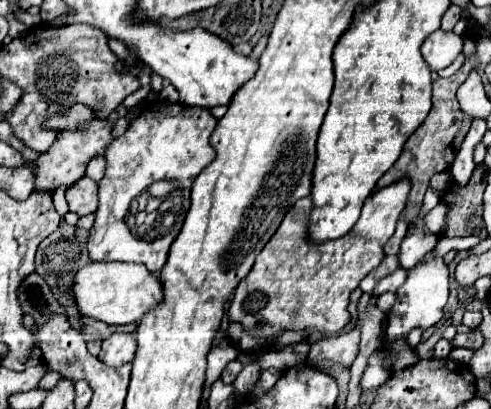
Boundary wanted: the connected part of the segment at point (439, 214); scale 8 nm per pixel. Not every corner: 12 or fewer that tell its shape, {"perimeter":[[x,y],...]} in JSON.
{"perimeter":[[439,202],[425,214],[425,226],[443,234],[447,204]]}

